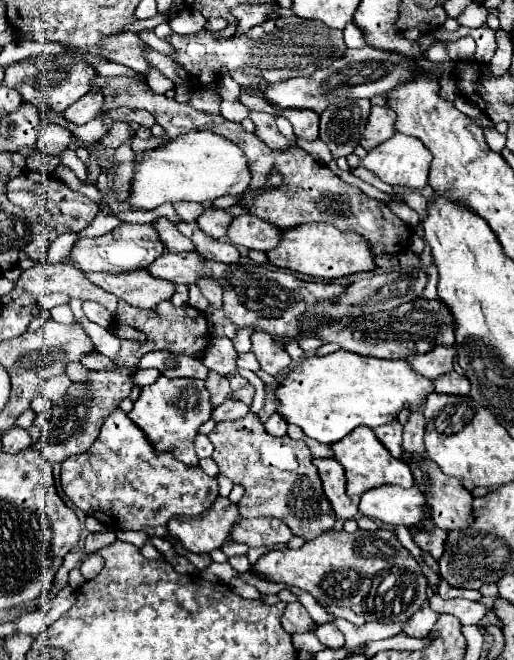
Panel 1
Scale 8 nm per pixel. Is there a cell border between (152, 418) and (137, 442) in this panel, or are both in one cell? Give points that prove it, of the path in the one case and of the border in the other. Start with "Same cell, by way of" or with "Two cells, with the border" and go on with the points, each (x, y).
Two cells, with the border (128, 414), (132, 422), (135, 422), (136, 426), (139, 426), (144, 431), (144, 434), (148, 436), (148, 440), (152, 441), (154, 448), (164, 452)

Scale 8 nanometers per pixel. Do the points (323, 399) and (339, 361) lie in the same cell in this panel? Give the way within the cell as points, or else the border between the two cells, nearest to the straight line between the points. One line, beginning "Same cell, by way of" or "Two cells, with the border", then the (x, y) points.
Same cell, by way of (335, 380)

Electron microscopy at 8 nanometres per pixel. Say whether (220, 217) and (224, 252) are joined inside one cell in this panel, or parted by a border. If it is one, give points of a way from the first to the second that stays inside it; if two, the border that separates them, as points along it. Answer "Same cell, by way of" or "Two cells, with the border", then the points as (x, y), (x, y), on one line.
Two cells, with the border (195, 222), (198, 225), (198, 228), (200, 228), (200, 230), (204, 232), (204, 234), (207, 234), (212, 238), (217, 238), (221, 240), (224, 239)

